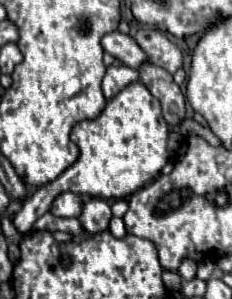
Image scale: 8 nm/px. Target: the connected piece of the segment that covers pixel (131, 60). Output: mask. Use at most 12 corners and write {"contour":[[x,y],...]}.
{"contour":[[110,32],[102,48],[138,70],[148,56],[132,36]]}

